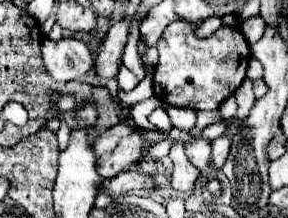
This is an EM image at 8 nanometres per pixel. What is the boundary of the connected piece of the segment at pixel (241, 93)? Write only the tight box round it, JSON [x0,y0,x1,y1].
[233,78,255,120]

